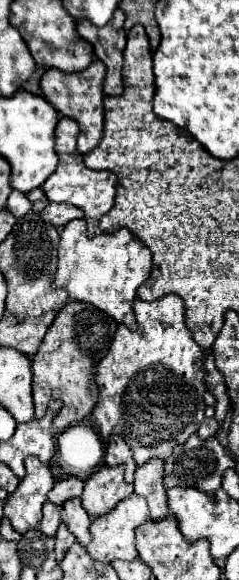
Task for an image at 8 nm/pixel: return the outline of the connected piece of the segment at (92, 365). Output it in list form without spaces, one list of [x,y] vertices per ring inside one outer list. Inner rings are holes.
[[[72,300],[58,312],[50,330],[46,332],[46,338],[42,340],[38,354],[32,358],[32,390],[36,418],[44,416],[52,398],[62,400],[64,404],[52,422],[56,432],[64,432],[68,426],[72,426],[74,422],[82,422],[92,412],[98,400],[98,388],[94,386],[96,364],[110,350],[114,332],[116,322],[108,314],[102,314],[102,310],[86,302]]]

